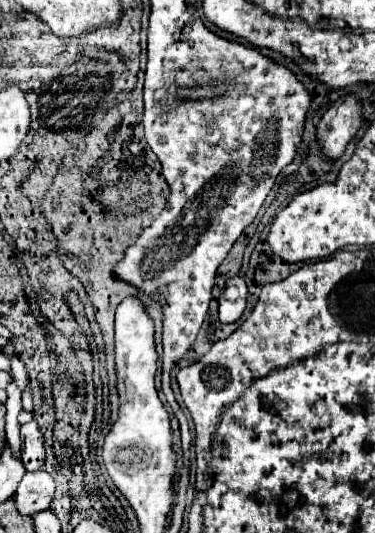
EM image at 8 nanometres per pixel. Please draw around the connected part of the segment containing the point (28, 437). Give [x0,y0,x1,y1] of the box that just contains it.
[21,420,45,472]

